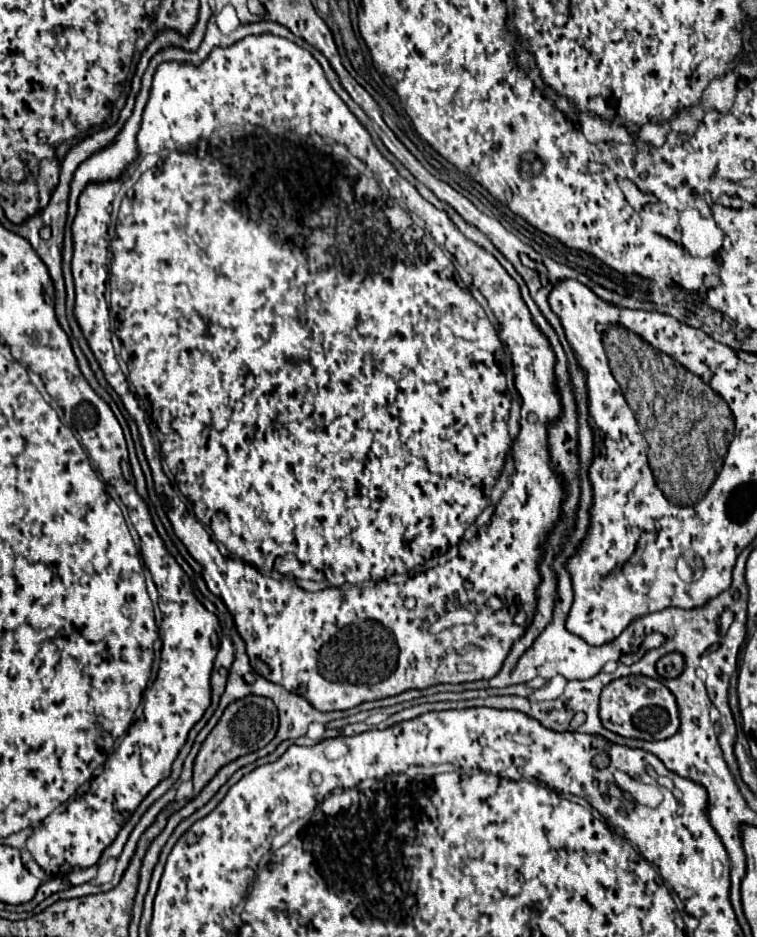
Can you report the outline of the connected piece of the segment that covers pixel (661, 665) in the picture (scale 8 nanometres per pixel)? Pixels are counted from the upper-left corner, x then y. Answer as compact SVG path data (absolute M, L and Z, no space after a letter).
M666 653L658 663L656 671L662 679L676 679L684 669L684 657L680 653Z

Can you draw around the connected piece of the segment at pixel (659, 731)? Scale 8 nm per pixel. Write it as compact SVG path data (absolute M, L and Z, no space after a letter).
M644 675L620 677L602 689L600 721L612 733L618 733L622 737L632 737L632 739L646 739L646 741L668 739L680 727L678 705L674 695L660 681Z

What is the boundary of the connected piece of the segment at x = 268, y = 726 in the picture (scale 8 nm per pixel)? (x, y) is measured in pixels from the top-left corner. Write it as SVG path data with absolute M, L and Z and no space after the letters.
M248 695L244 699L230 703L224 715L220 717L218 725L212 729L212 733L200 747L200 753L194 761L194 787L204 787L230 761L266 747L274 739L276 729L278 729L278 711L270 699Z

